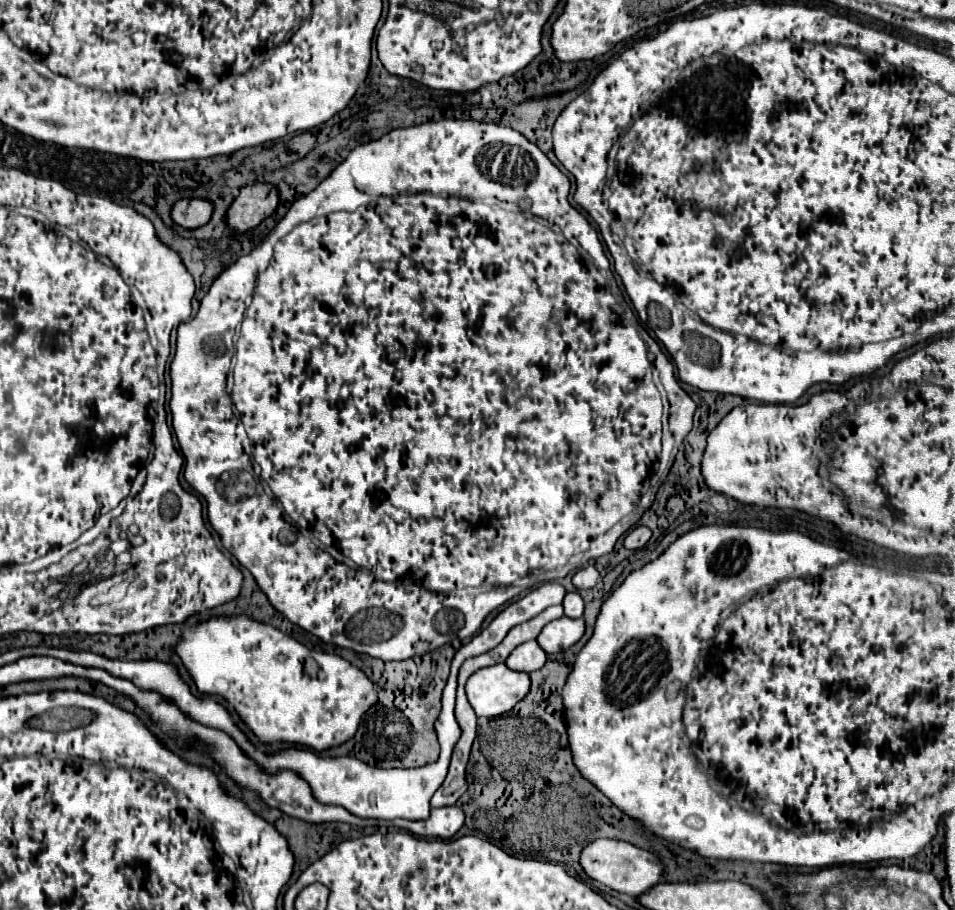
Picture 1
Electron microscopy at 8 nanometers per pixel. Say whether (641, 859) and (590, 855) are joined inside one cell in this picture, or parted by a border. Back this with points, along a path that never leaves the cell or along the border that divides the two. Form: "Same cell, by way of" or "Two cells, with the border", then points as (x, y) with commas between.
Same cell, by way of (615, 852)

